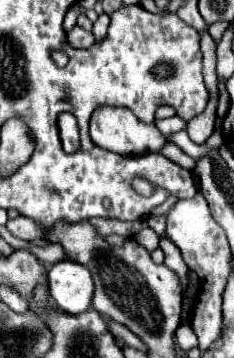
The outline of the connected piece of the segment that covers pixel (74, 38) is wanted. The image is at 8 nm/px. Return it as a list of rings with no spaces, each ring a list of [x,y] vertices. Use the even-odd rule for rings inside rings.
[[[75,26],[71,32],[67,32],[67,40],[69,40],[69,44],[71,44],[73,48],[91,48],[93,42],[95,42],[93,34],[91,34],[91,32],[85,32],[85,30],[79,28],[79,26]]]

